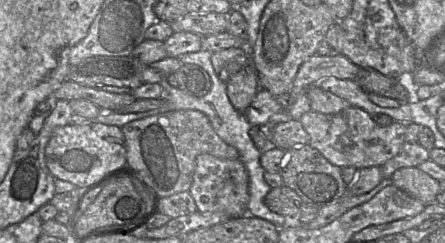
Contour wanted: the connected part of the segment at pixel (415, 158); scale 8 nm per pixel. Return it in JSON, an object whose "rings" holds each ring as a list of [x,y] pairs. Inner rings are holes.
{"rings":[[[416,123],[406,125],[405,140],[400,152],[380,167],[384,179],[390,179],[400,168],[418,167],[429,159],[429,151],[418,143],[420,130],[421,125]]]}

